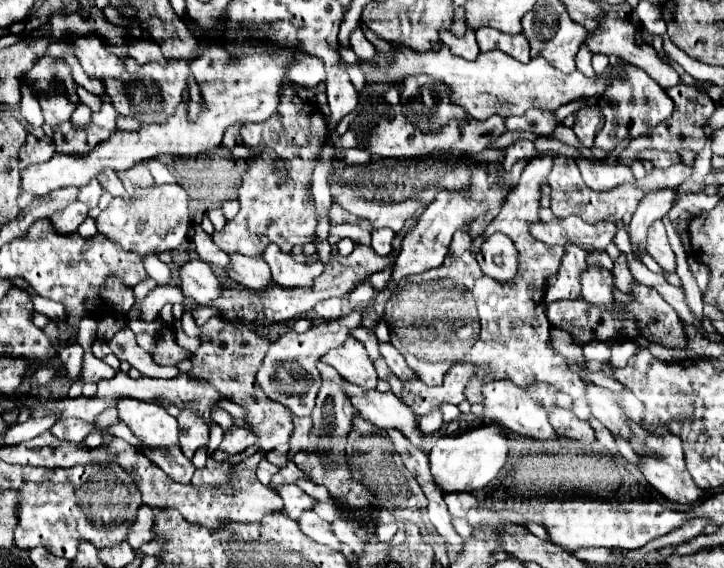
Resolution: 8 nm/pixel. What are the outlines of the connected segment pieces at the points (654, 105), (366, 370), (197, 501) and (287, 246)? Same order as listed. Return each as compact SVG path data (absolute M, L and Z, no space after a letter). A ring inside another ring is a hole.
M624 64L624 68L628 68L628 80L612 80L602 96L606 102L596 102L604 116L604 126L594 140L594 148L606 152L612 152L626 138L634 140L646 136L652 128L670 118L674 112L672 98L646 72L640 72L640 68L632 68L630 64Z
M348 338L344 346L326 352L322 356L322 362L334 366L340 372L340 376L344 376L344 380L352 384L358 384L368 390L376 388L378 382L376 368L368 358L364 344L360 344L356 338Z
M114 438L108 442L102 450L108 452L108 460L120 462L126 472L132 474L136 486L142 492L142 502L152 506L152 508L174 508L178 510L188 522L200 524L204 528L220 528L226 522L260 522L264 514L274 514L274 512L284 512L282 496L272 488L260 484L256 478L256 468L258 460L262 460L262 452L242 460L236 464L236 472L232 472L232 492L208 492L208 488L192 488L192 484L178 484L170 480L156 464L152 464L134 444L128 444L120 438Z
M282 88L280 94L280 106L274 116L270 116L264 122L258 124L244 124L240 130L242 144L246 148L258 148L260 154L250 158L250 166L242 178L242 184L238 188L238 202L240 202L240 212L236 214L234 220L226 222L226 226L220 232L212 234L212 242L218 244L226 254L244 254L244 256L262 256L264 250L268 248L270 242L278 244L282 252L290 254L294 246L300 246L300 240L312 240L316 236L316 204L308 192L308 182L304 180L304 174L312 174L314 166L320 162L320 152L328 144L328 130L324 124L324 114L314 102L304 102L298 98L294 88Z

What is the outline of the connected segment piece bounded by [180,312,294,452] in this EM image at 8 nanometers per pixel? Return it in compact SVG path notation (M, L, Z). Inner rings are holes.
M188 312L182 315L180 326L186 335L203 339L200 348L192 356L194 368L190 376L208 380L220 390L222 396L236 404L242 404L248 410L248 422L252 424L252 430L258 434L258 442L254 444L254 448L268 452L274 450L278 444L286 444L294 432L292 412L288 406L268 400L268 396L264 396L262 388L256 384L256 372L262 364L262 358L266 356L266 350L272 344L270 336L256 334L244 320L226 320L222 316L210 318L210 322L200 328Z

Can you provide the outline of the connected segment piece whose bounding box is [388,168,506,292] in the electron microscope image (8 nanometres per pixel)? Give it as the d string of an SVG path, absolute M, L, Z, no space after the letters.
M476 168L476 170L472 170L472 188L468 194L440 192L436 196L436 200L426 206L426 210L422 212L418 222L412 226L412 230L404 236L402 250L396 258L396 264L392 268L392 278L388 282L390 292L394 292L406 276L422 274L430 268L440 266L444 262L444 258L450 254L450 242L452 242L454 232L466 230L470 234L470 238L482 236L482 232L486 230L486 226L490 224L490 220L496 216L496 212L500 210L500 206L504 202L506 192L500 192L500 186L502 186L502 182L490 184L486 178L486 172Z

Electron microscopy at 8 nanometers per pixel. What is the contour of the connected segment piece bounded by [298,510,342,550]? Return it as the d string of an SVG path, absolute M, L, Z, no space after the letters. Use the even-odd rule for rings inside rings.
M312 510L304 512L298 518L298 522L302 526L302 532L308 534L312 540L316 540L320 544L326 544L326 546L332 546L334 550L342 550L342 542L336 538L330 524L326 520L322 520L316 512L312 512Z

